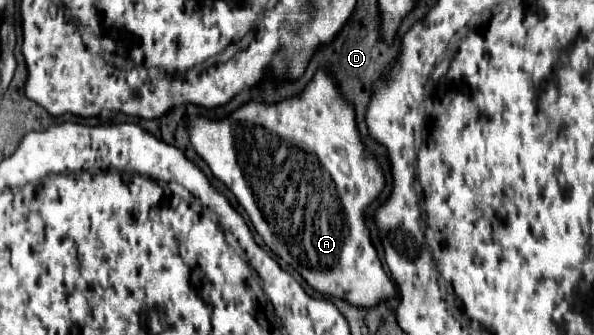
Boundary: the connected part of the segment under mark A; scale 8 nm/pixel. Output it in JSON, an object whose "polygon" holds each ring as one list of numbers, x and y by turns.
{"polygon":[[317,70,305,92,297,98,283,100,281,108,279,104,265,106,249,102,225,120,189,118,189,140,213,176,237,196,265,244,293,266,311,288,367,308,395,296,395,286,383,272,363,220,365,208,381,194,385,180,375,158,361,146,353,106,339,96,339,88,327,72]]}

